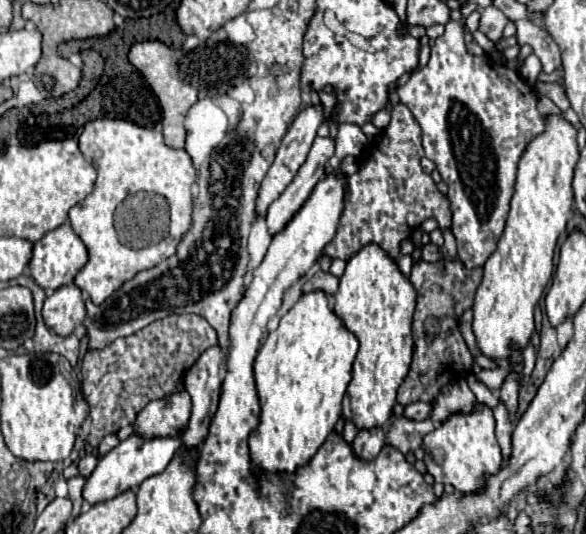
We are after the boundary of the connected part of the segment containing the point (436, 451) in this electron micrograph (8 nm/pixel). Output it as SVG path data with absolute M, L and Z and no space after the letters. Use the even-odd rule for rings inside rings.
M479 404L473 414L453 414L441 428L425 436L425 466L435 482L451 484L461 494L473 494L487 488L487 476L497 474L503 466L501 448L495 438L493 412Z

